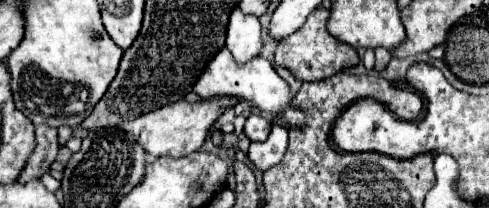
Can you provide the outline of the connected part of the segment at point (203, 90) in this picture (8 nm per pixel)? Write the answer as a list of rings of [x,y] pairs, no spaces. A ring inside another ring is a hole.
[[[222,48],[212,58],[212,64],[208,64],[208,68],[204,68],[204,76],[200,76],[200,80],[196,82],[194,92],[200,98],[234,96],[238,100],[248,100],[254,106],[258,106],[262,112],[268,112],[272,116],[284,118],[290,126],[302,126],[304,118],[306,118],[306,114],[302,110],[290,106],[290,100],[292,100],[290,86],[276,74],[272,64],[268,60],[264,60],[262,56],[256,56],[254,60],[248,60],[248,62],[240,64],[240,62],[236,62],[232,58],[232,54],[226,48]]]

